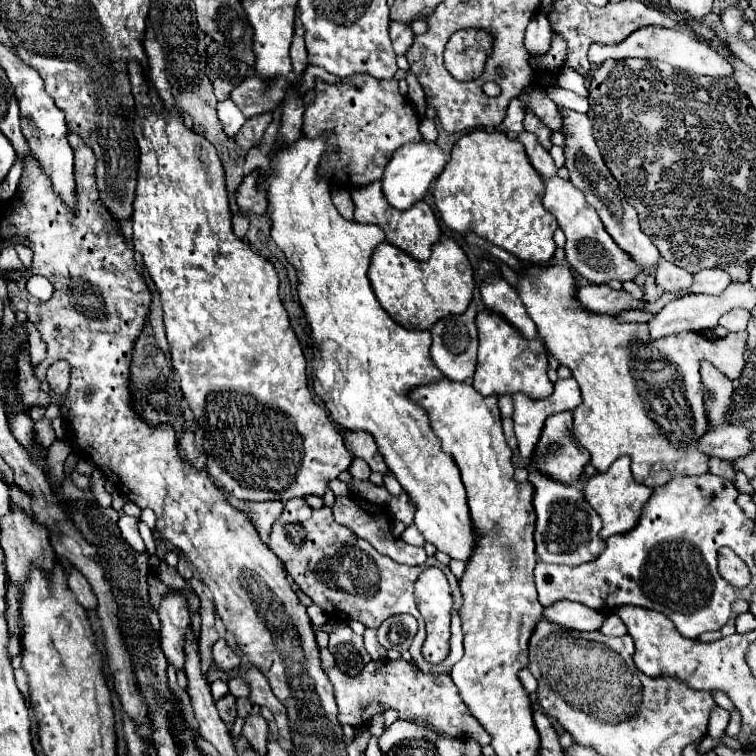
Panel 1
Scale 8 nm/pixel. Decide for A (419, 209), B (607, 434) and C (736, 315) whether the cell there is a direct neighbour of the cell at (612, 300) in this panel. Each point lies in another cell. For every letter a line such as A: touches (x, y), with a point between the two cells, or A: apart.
A: apart
B: touches (588, 309)
C: apart

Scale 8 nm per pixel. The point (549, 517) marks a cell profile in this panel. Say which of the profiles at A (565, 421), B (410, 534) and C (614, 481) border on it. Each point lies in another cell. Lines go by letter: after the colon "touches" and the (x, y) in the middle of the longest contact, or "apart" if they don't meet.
A: touches (550, 475)
B: apart
C: touches (595, 511)

